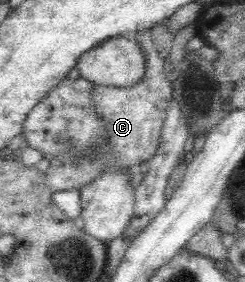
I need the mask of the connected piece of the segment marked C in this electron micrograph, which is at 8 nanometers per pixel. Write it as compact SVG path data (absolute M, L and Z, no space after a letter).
M139 32L135 37L144 46L147 53L147 72L141 82L130 87L119 88L94 84L89 91L90 109L98 124L100 124L100 151L85 147L77 149L77 145L67 139L66 143L51 158L45 170L47 186L55 191L85 188L93 184L99 176L112 170L125 172L137 169L139 164L145 164L155 156L164 121L167 118L167 108L171 106L172 81L165 74L165 61L157 54L147 32Z

